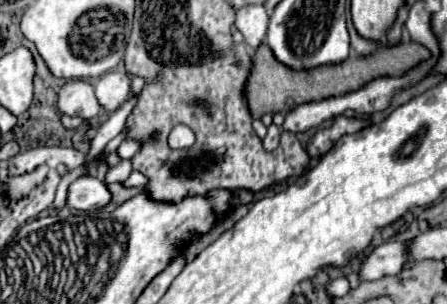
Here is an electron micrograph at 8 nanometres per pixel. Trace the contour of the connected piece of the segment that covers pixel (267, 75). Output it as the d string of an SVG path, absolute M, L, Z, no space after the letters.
M411 41L401 43L397 47L381 47L371 57L347 59L347 63L339 63L335 67L319 67L319 71L287 71L287 67L283 67L283 63L279 63L271 55L271 49L263 43L263 47L259 47L259 51L251 55L253 67L251 67L251 79L247 81L247 103L251 107L253 119L261 119L265 113L289 113L303 103L357 91L361 89L361 85L367 85L377 77L401 77L411 67L417 67L429 57L431 53L427 47Z

